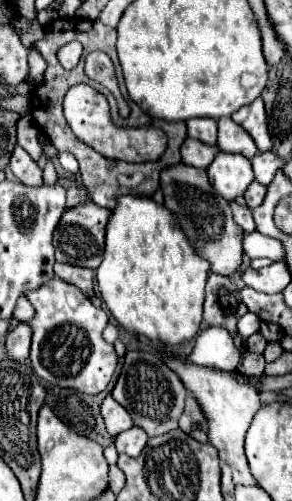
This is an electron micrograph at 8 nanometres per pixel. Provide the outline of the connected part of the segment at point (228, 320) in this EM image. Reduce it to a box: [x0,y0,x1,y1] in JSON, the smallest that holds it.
[204,273,248,351]

